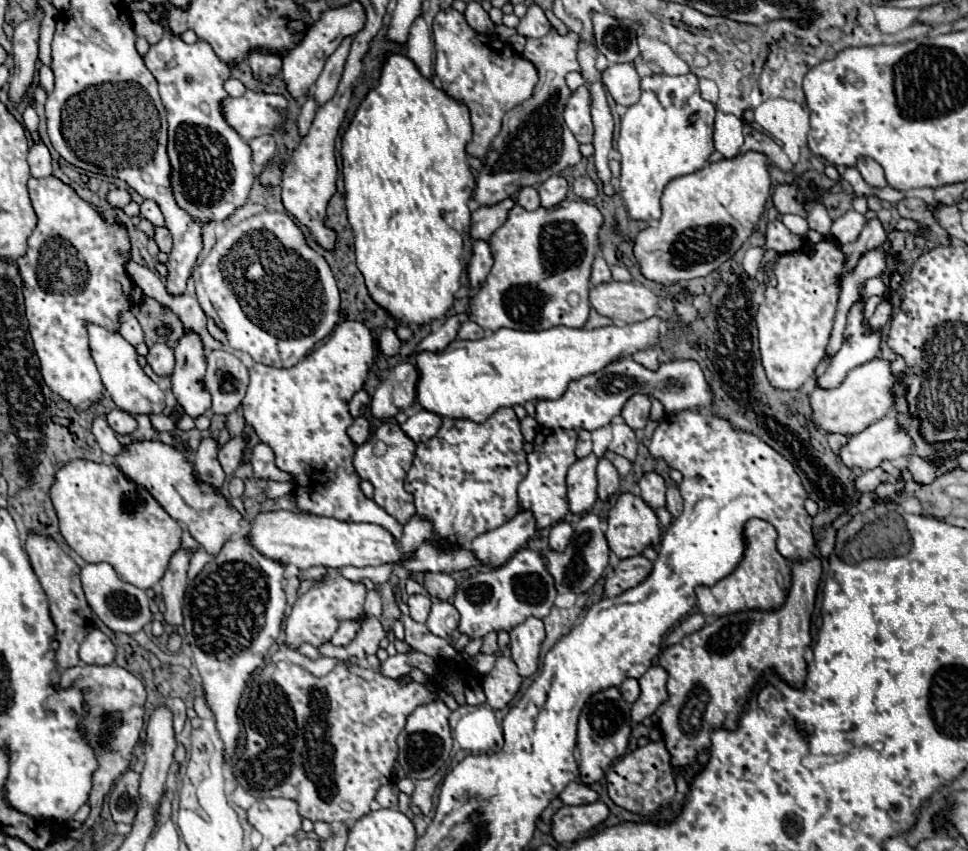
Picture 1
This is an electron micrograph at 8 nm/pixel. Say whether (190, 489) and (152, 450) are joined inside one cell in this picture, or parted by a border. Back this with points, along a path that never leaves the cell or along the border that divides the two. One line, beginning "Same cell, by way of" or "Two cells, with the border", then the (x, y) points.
Same cell, by way of (175, 471)

